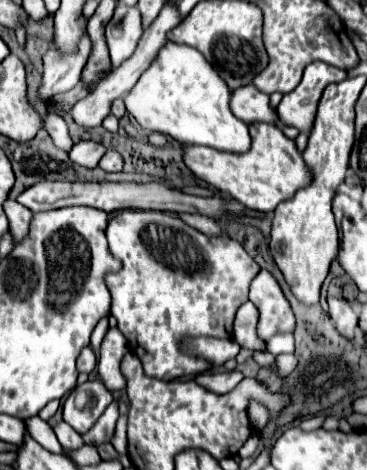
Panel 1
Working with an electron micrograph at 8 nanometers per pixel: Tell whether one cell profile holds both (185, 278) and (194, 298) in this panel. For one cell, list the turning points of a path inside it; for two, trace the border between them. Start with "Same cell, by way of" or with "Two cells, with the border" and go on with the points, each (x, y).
Same cell, by way of (194, 287)

